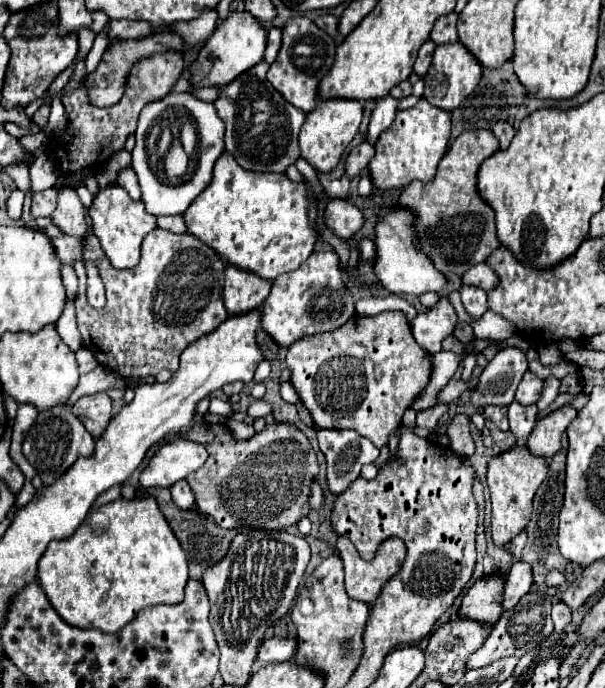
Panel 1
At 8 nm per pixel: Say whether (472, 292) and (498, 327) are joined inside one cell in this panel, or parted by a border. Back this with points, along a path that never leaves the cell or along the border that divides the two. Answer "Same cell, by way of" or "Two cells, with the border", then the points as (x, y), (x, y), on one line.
Two cells, with the border (457, 289), (460, 294), (460, 303), (462, 303), (465, 310), (474, 319), (482, 317), (488, 309)

